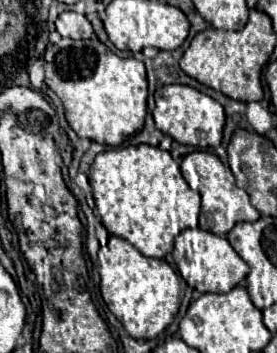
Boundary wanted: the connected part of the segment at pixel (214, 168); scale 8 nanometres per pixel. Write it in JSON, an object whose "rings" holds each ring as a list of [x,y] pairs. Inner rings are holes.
{"rings":[[[196,150],[186,155],[181,162],[181,173],[189,187],[197,191],[203,199],[201,215],[199,215],[201,229],[211,231],[215,235],[227,235],[237,223],[259,219],[259,211],[251,205],[247,191],[235,185],[235,177],[231,169],[223,165],[215,153]]]}

